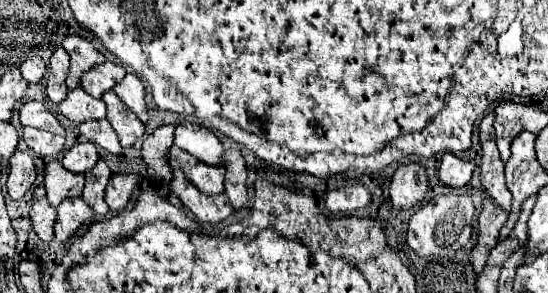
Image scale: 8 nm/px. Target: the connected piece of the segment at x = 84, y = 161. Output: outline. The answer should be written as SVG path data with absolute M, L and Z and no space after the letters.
M84 142L84 144L74 144L70 150L64 152L62 164L64 164L64 168L68 168L70 172L84 174L86 170L94 168L96 160L98 160L98 150L96 150L96 146L90 144L90 142Z

